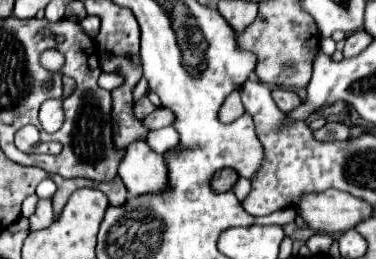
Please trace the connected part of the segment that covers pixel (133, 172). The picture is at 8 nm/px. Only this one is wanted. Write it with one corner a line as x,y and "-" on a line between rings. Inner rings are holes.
143,140
127,146
123,164
119,164
119,178
127,186
129,196
171,192
165,158
155,154

